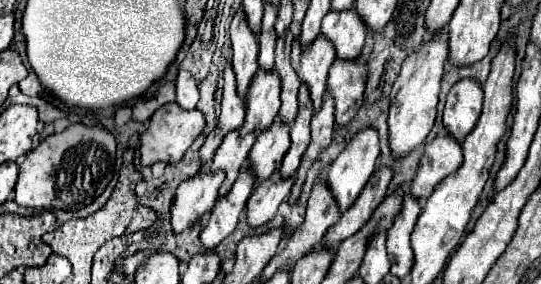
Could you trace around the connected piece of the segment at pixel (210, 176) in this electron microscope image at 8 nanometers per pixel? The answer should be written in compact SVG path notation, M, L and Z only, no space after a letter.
M199 172L179 184L171 204L173 232L183 232L215 206L223 180L223 172Z

